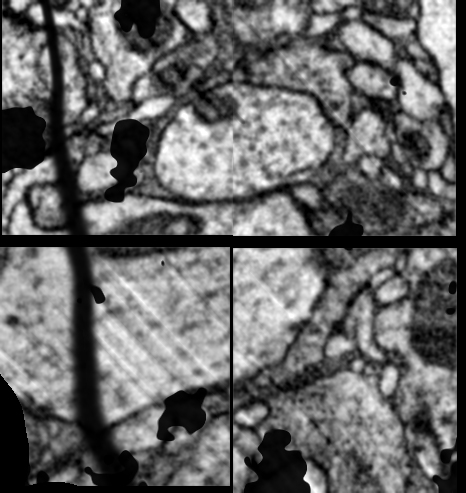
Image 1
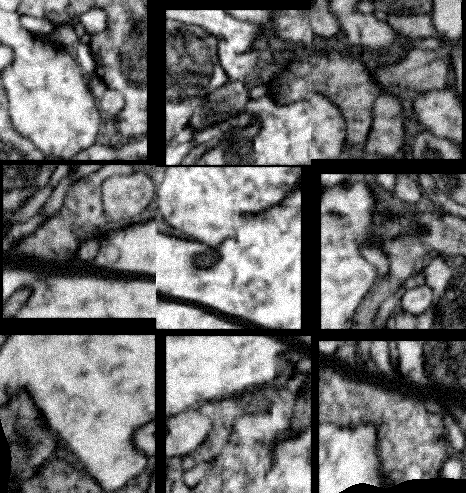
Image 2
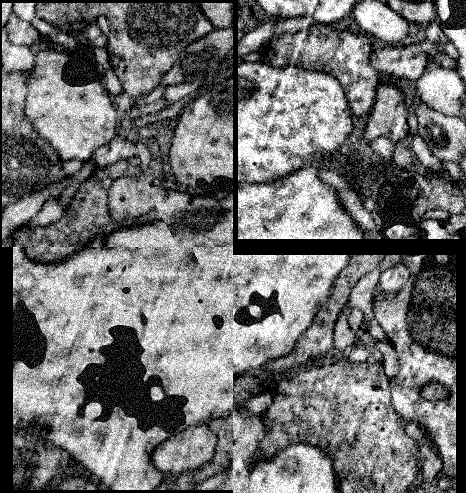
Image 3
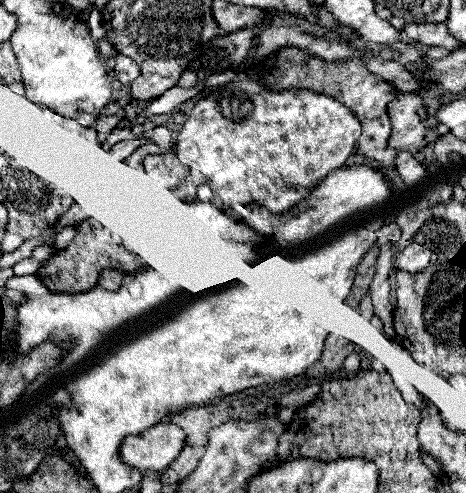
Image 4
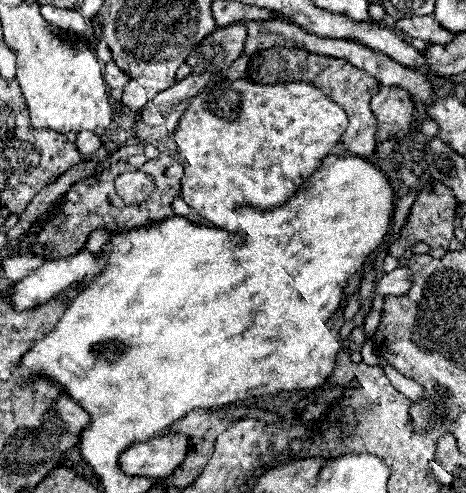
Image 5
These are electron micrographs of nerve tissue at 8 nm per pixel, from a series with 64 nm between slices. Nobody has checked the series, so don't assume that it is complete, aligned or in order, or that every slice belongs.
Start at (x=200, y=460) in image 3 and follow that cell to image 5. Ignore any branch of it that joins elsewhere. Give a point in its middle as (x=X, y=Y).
(x=159, y=459)

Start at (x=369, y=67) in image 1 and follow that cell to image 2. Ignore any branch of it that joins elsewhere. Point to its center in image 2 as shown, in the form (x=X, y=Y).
(x=422, y=71)

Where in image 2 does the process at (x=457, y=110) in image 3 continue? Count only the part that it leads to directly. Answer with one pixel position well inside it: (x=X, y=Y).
(x=442, y=112)

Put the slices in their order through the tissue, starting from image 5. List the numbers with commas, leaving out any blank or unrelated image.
5, 4, 2, 3, 1

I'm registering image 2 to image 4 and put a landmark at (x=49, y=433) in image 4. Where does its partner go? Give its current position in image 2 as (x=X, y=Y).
(x=51, y=435)

